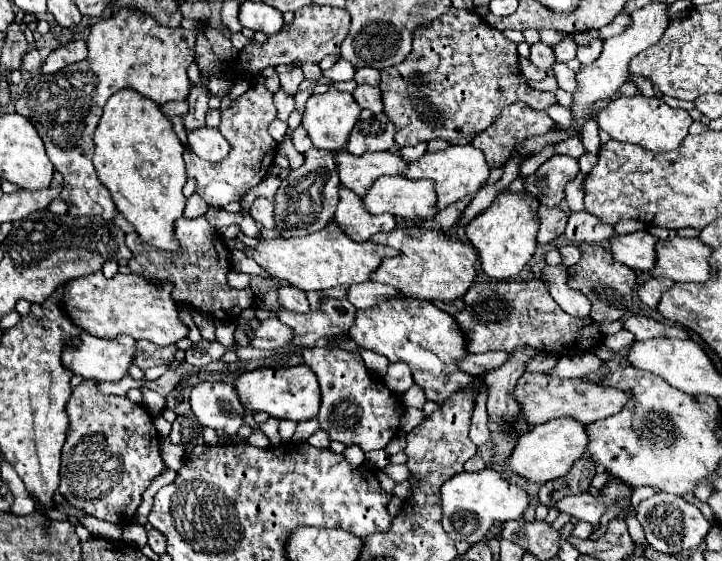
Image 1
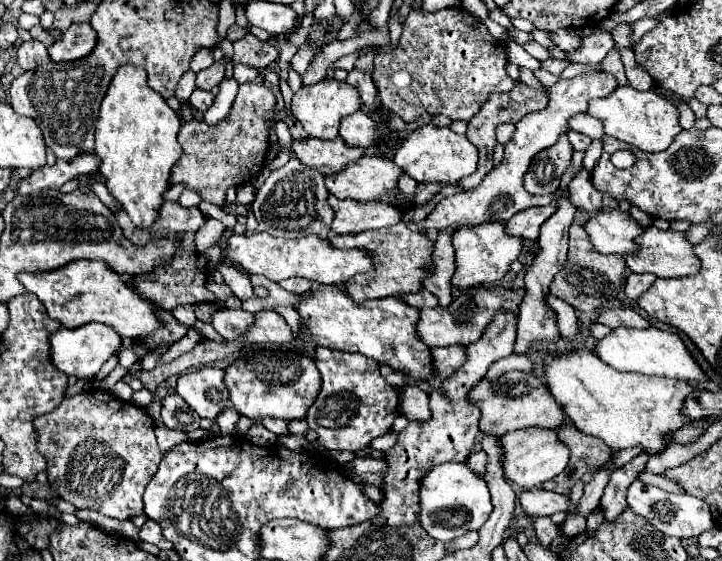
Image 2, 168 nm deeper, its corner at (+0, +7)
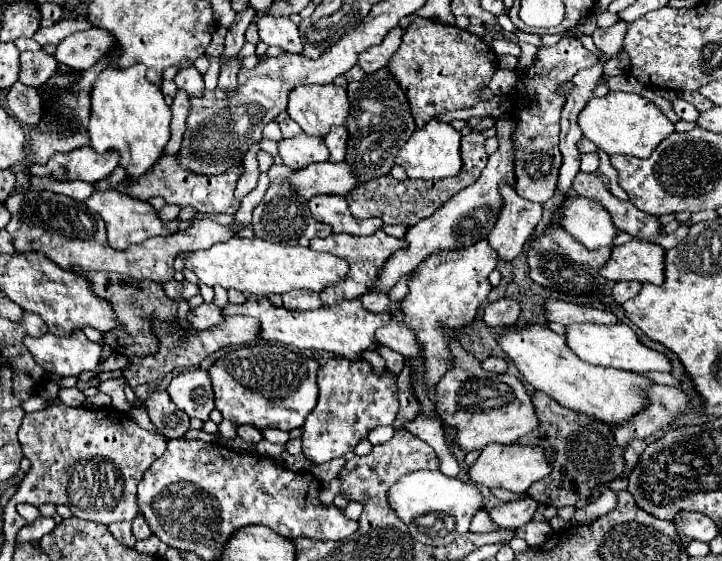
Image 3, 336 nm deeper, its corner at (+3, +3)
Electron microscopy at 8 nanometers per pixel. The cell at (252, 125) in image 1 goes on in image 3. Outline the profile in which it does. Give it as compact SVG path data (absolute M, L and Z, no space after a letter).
M162 156L140 178L122 180L118 184L118 190L132 198L138 198L138 200L148 200L150 196L162 196L166 200L166 204L176 204L178 208L192 206L200 214L234 214L240 206L240 202L234 198L234 188L236 188L240 174L242 174L242 166L234 166L220 176L198 176L198 174L184 172L176 164L176 156Z

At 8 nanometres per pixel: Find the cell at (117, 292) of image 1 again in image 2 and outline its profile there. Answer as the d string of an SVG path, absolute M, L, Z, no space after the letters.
M77 260L73 264L67 264L63 268L51 270L51 272L39 272L39 274L19 274L19 280L23 282L23 286L33 292L47 308L47 314L53 320L59 320L63 326L67 328L77 328L83 326L87 322L103 322L103 324L111 324L123 338L131 336L131 338L149 338L157 328L163 326L163 322L159 320L157 312L153 310L153 304L141 296L137 296L135 290L129 288L129 284L115 272L111 270L103 260Z

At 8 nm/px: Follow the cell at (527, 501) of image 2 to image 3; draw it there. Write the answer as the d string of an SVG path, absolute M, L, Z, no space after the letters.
M526 496L520 502L496 504L492 510L488 508L488 516L498 528L520 528L532 520L536 508L538 508L536 500Z

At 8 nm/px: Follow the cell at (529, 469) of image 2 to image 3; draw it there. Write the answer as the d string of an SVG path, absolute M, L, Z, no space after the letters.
M488 444L478 460L470 466L468 470L468 476L470 476L470 482L478 484L478 486L484 486L488 490L494 490L494 488L506 488L510 492L520 492L524 494L528 490L528 486L544 476L548 476L550 468L544 460L544 452L540 452L538 448L522 448L518 444Z

